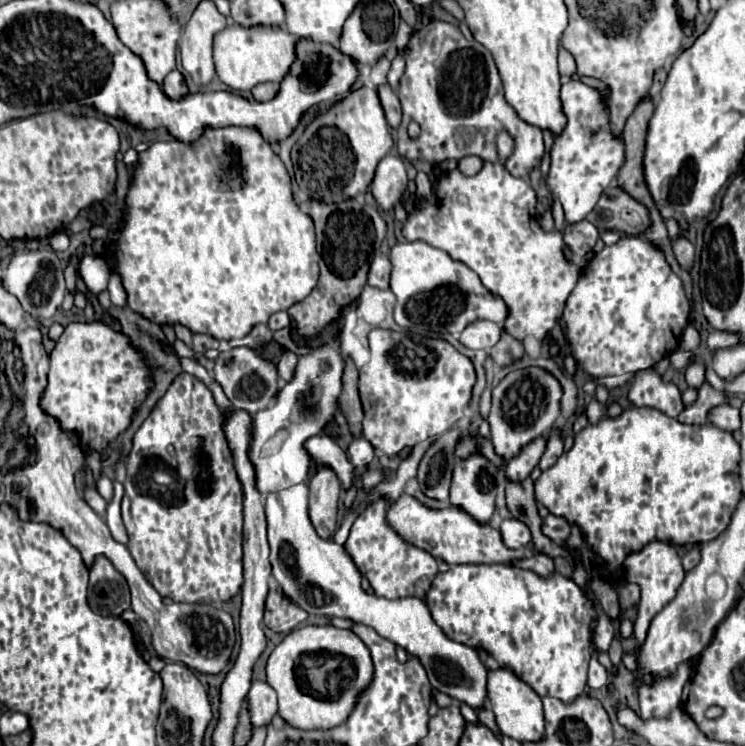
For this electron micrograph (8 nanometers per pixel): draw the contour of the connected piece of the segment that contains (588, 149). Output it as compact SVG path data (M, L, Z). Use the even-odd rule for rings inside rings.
M571 80L561 86L561 106L567 118L567 126L557 134L551 156L551 168L547 174L547 186L561 202L567 222L583 220L597 204L601 192L617 176L625 162L623 138L615 136L609 122L609 104L601 98L599 90L583 84L581 80Z

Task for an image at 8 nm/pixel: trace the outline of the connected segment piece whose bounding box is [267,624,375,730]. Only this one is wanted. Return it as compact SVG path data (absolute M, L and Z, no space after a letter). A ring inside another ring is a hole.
M309 624L289 632L267 660L267 684L277 692L277 702L279 702L277 714L289 726L299 730L331 730L335 726L341 726L357 706L359 694L371 684L373 672L375 670L373 670L371 652L363 644L363 640L353 630L341 630L331 624L323 624L323 626ZM321 650L325 650L329 656L335 658L339 656L341 660L339 668L343 670L343 688L339 690L337 696L331 696L331 700L317 700L315 696L303 692L295 678L295 668L299 664L299 658L303 654L315 654Z

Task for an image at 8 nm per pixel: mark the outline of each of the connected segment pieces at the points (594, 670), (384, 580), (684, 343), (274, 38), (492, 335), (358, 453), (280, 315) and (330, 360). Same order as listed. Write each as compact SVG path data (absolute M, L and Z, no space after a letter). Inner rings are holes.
M593 648L591 660L589 660L589 682L587 682L589 688L603 688L603 686L607 686L607 682L609 682L609 674L607 674L605 666L599 664L597 656L599 656L599 650Z
M379 496L373 504L369 504L353 522L349 538L345 542L345 550L347 554L351 554L353 562L357 564L361 576L365 576L375 592L375 596L383 596L383 598L407 598L407 596L415 596L415 598L425 598L433 578L437 576L437 560L405 542L387 522L387 508L391 504ZM349 540L355 540L349 544Z
M689 322L683 330L683 336L681 336L681 350L695 350L701 342L701 336L699 336L699 330L693 326L693 322Z
M227 26L215 36L213 56L217 76L233 90L251 90L261 82L281 82L295 62L295 42L297 38L279 26Z
M475 320L461 332L461 344L473 350L489 350L499 342L499 324L491 320Z
M361 436L361 438L355 438L351 444L349 444L349 458L355 466L355 474L361 476L367 468L367 464L373 460L373 446Z
M283 310L283 312L277 312L269 318L269 328L271 330L281 330L281 328L287 328L291 326L291 316Z
M333 340L325 346L313 348L307 356L297 360L293 378L281 388L277 400L267 410L257 412L251 418L251 444L249 444L249 460L255 468L255 488L267 496L271 492L285 490L299 482L305 482L309 476L311 456L305 450L305 440L323 432L323 428L335 418L339 406L337 398L341 394L341 374L345 368L345 356L339 350L339 340ZM293 410L297 418L293 418ZM285 430L287 434L281 438L279 448L271 446L277 442L277 432Z

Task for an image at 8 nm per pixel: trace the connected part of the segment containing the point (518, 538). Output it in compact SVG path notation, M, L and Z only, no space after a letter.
M515 518L503 520L499 530L507 548L525 548L531 542L531 532L521 520L515 520Z

